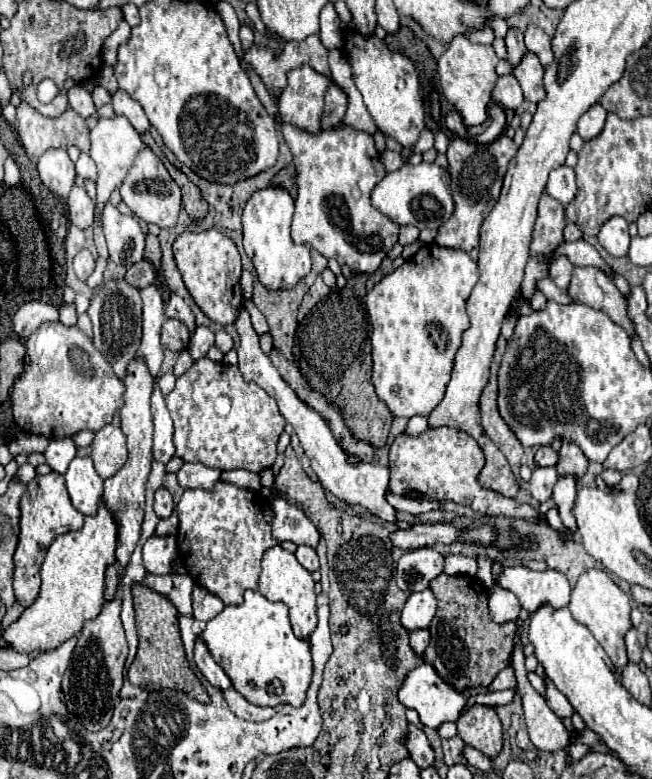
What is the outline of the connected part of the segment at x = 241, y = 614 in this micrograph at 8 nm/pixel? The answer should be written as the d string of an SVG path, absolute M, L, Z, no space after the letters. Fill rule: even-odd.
M248 590L244 594L244 604L226 606L218 616L206 622L202 640L214 660L226 668L236 692L240 692L250 704L290 704L298 708L306 702L306 690L312 680L310 640L294 636L286 604L270 602L260 592Z

